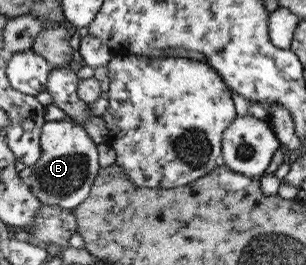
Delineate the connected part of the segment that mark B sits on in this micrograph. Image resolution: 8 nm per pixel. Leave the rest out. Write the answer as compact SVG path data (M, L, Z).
M69 120L47 122L42 127L39 144L41 156L34 165L30 165L34 172L25 181L27 186L42 204L59 205L74 211L90 195L96 181L100 169L97 144L84 127Z

